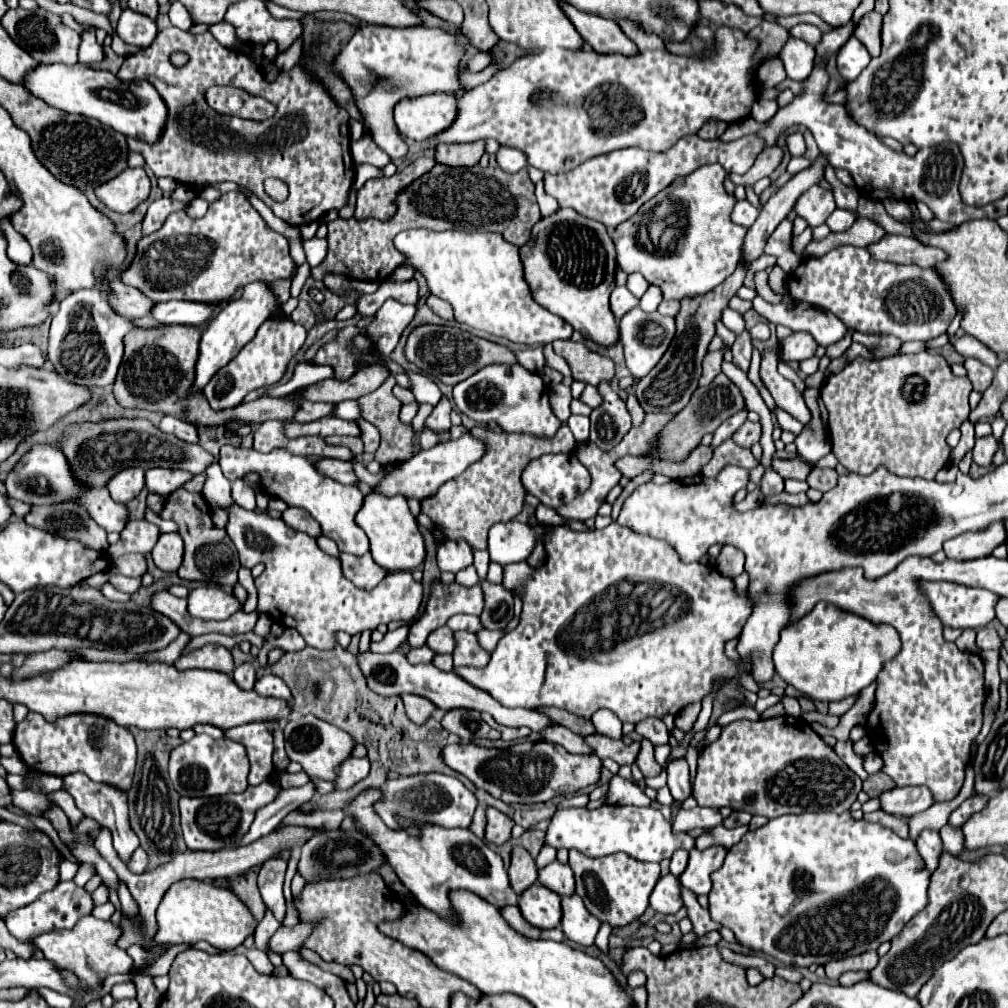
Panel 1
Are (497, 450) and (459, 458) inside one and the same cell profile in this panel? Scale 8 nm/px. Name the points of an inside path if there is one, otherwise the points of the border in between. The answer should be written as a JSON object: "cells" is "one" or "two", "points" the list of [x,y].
{"cells":"two","points":[[456,478],[474,462],[481,460],[487,452],[485,440],[475,435]]}

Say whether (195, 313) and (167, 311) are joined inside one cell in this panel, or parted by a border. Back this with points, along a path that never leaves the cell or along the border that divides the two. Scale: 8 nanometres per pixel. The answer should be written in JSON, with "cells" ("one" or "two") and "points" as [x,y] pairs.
{"cells":"one","points":[[178,305]]}

